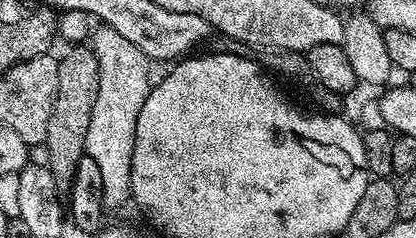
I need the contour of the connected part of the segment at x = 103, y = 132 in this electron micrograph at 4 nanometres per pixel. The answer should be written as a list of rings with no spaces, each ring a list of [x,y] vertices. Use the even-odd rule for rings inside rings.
[[[105,24],[99,28],[90,38],[90,47],[98,59],[98,99],[94,99],[94,115],[90,115],[90,131],[86,131],[86,154],[98,163],[102,187],[108,191],[112,189],[112,179],[127,181],[130,177],[138,111],[142,111],[150,88],[150,59],[126,35],[118,35]]]

